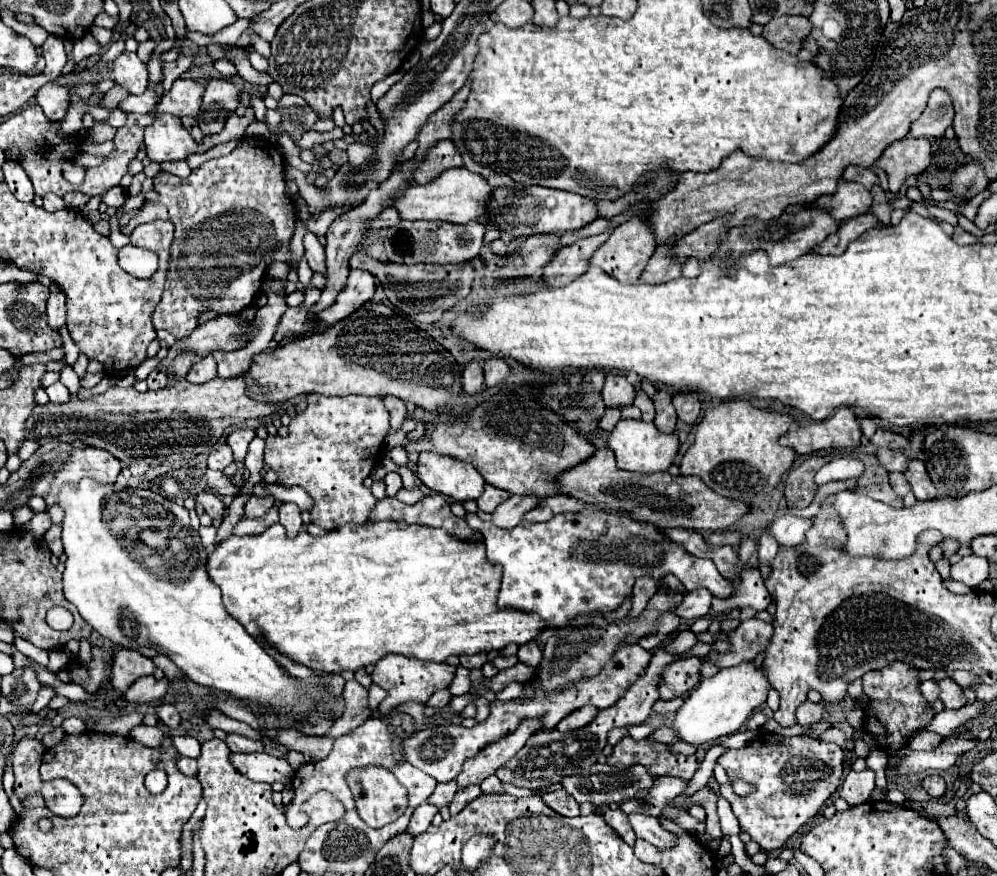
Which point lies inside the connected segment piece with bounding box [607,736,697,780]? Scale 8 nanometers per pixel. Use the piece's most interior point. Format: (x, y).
(656, 756)

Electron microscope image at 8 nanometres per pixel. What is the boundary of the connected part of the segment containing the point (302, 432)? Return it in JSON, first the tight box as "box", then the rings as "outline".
{"box":[265,396,389,530],"outline":[[[307,396],[305,412],[297,414],[289,424],[289,434],[285,438],[275,436],[265,440],[265,464],[277,474],[277,482],[283,488],[301,486],[315,500],[311,510],[311,522],[319,528],[333,530],[333,526],[343,524],[365,524],[369,510],[375,506],[377,498],[363,484],[363,480],[371,474],[373,466],[379,462],[383,454],[383,440],[389,432],[389,412],[379,398],[365,396]]]}

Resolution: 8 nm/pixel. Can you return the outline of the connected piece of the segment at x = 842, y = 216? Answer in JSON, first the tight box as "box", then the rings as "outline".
{"box":[811,182,871,220],"outline":[[[839,182],[835,194],[821,196],[811,206],[825,208],[835,220],[847,220],[869,212],[871,192],[857,182]]]}

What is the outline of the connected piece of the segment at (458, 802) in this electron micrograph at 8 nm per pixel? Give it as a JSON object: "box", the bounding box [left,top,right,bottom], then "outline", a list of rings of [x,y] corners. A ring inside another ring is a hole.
{"box":[449,786,481,816],"outline":[[[467,786],[465,790],[459,790],[453,798],[453,802],[449,804],[449,812],[451,816],[457,816],[473,798],[477,798],[481,794],[481,788],[479,786]]]}

